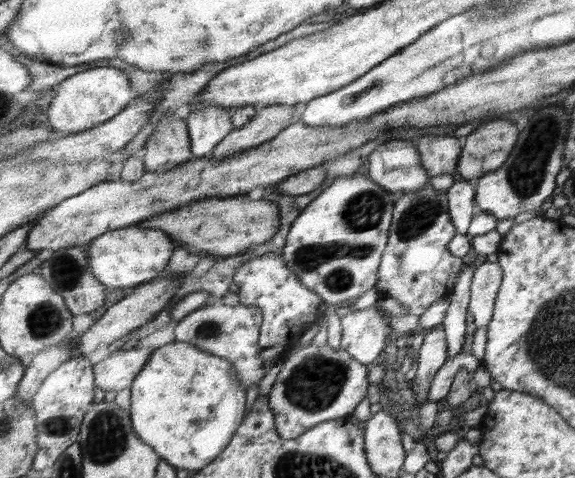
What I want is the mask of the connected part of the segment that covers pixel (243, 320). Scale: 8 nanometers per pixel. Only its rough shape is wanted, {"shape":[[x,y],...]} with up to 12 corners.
{"shape":[[206,303],[176,342],[229,359],[247,390],[266,375],[260,307]]}

